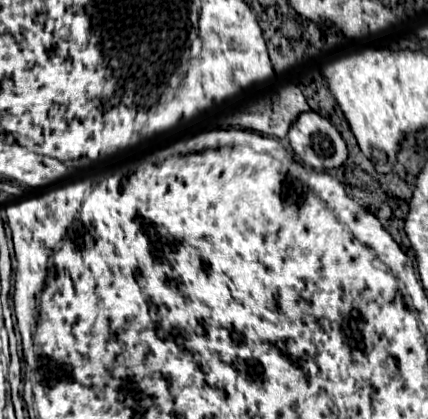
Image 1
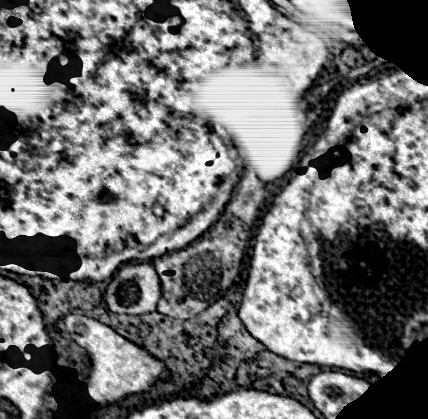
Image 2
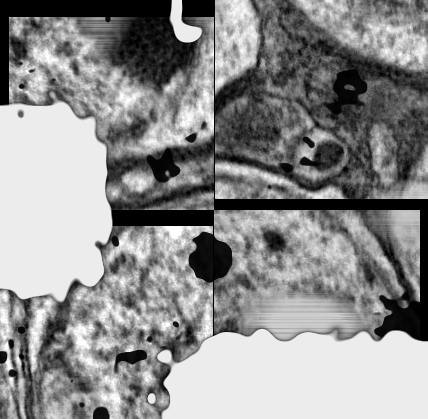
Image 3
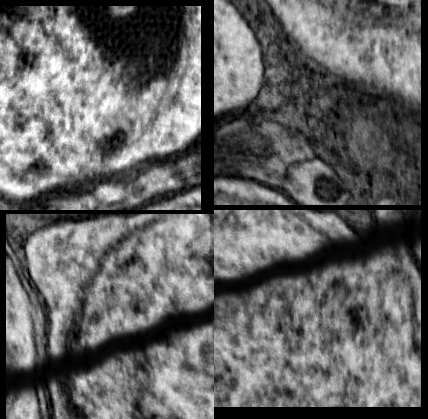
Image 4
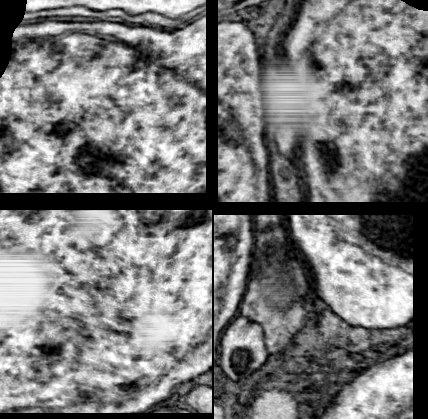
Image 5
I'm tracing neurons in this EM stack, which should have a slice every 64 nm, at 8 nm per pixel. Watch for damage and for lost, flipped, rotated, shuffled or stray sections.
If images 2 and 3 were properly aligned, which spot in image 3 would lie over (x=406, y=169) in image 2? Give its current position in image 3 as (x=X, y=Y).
(x=40, y=82)

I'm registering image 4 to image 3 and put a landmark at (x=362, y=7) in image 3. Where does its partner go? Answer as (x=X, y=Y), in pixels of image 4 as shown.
(x=356, y=16)

